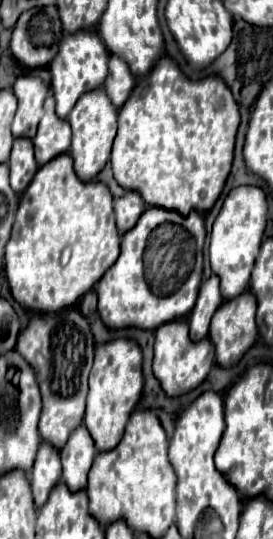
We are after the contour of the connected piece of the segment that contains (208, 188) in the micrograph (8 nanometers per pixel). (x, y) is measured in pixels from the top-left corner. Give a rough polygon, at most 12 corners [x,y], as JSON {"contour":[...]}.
{"contour":[[166,54],[118,110],[118,184],[208,212],[240,114]]}

